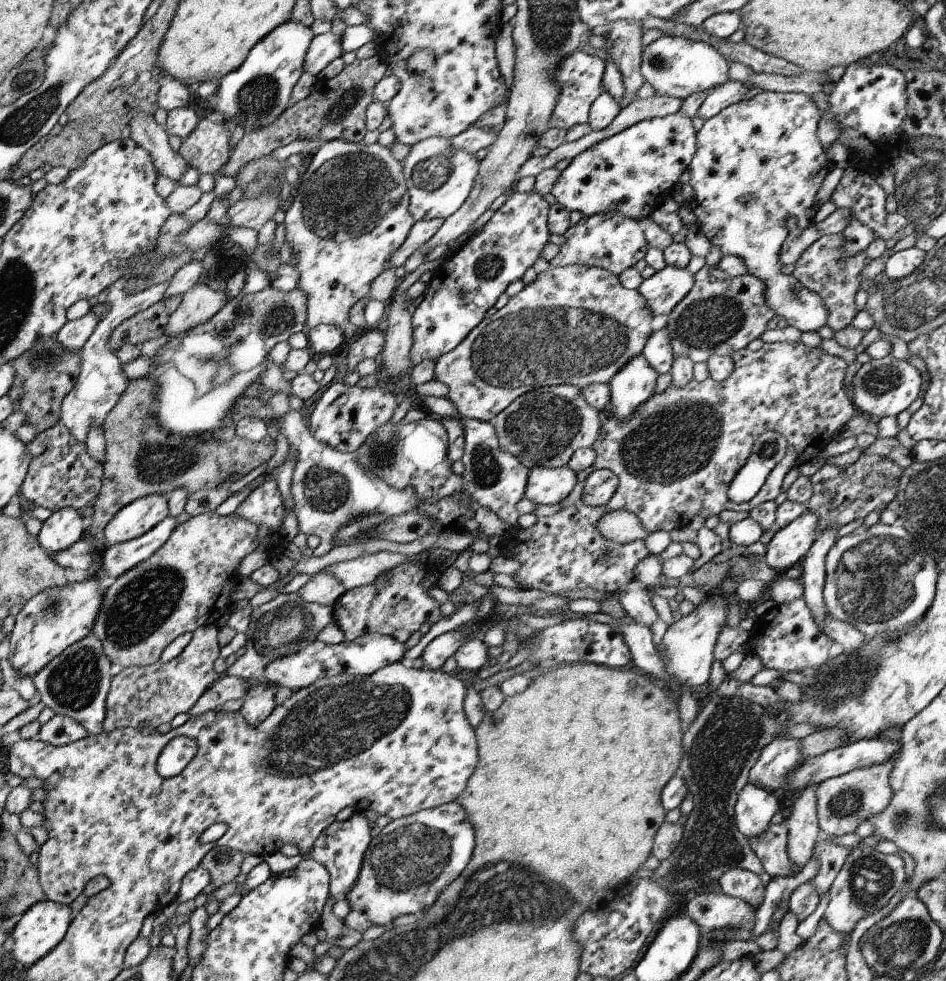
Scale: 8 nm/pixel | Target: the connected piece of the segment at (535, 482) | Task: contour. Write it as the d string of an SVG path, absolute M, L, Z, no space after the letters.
M568 465L554 468L530 469L524 497L536 505L558 505L576 486L577 473Z

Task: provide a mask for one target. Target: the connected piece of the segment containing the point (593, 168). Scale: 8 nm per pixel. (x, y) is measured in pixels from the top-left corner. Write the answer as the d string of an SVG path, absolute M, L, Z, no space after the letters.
M682 113L644 119L577 154L560 173L550 193L568 212L578 210L584 217L600 213L618 213L639 222L641 218L652 216L672 187L679 182L678 178L689 168L696 152L696 133L692 119Z

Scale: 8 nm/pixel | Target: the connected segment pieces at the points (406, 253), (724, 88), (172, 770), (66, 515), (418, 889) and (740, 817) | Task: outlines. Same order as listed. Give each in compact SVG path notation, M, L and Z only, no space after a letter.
M432 219L429 221L415 221L410 229L404 244L390 257L390 267L402 267L406 259L416 252L422 245L425 245L436 231L443 225L444 219Z
M726 81L718 88L710 90L706 100L700 105L697 116L704 120L712 118L727 106L746 100L746 92L749 89L742 81Z
M176 736L160 752L156 759L156 771L164 778L175 777L184 770L197 751L196 738Z
M62 507L43 522L37 535L38 542L41 542L50 554L54 554L80 541L87 526L88 521L80 511L74 507Z
M458 801L394 819L374 836L366 849L360 877L346 896L351 911L343 918L343 923L363 934L370 926L389 926L398 916L424 913L437 901L439 894L462 874L474 849L475 832L468 814Z
M747 783L737 796L735 804L734 820L738 830L751 841L752 837L760 836L768 828L771 818L778 812L780 805L779 796L764 787Z

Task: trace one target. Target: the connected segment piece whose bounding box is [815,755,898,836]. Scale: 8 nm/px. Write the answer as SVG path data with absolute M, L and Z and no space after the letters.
M895 755L890 761L885 762L883 765L872 765L871 767L856 769L849 773L832 777L816 786L817 817L822 834L844 836L844 834L848 834L849 832L855 832L856 828L858 828L864 820L867 820L867 818L870 818L872 815L878 814L888 806L892 796L889 774L893 767L893 760L897 756L898 755Z

